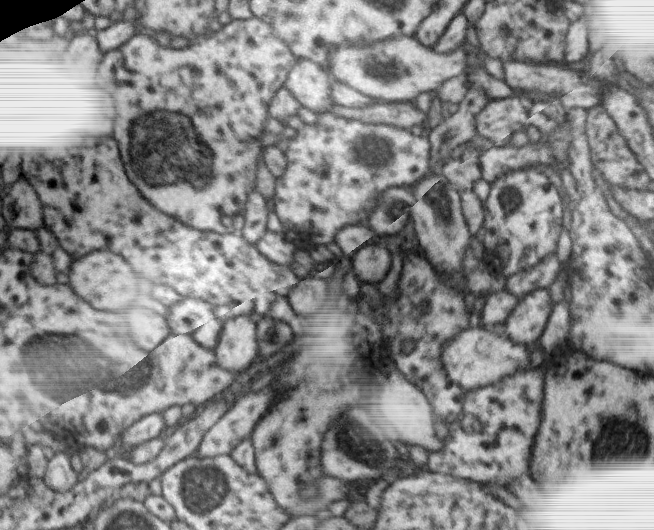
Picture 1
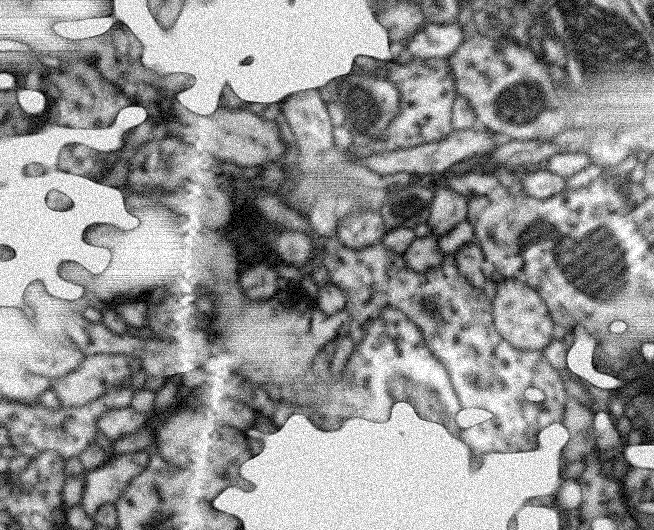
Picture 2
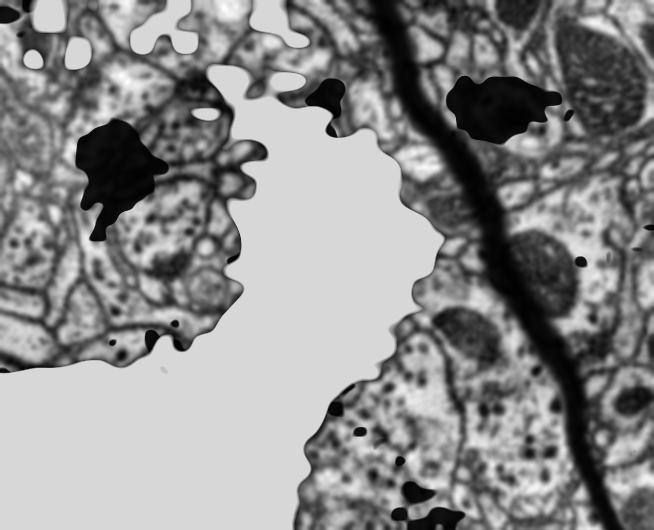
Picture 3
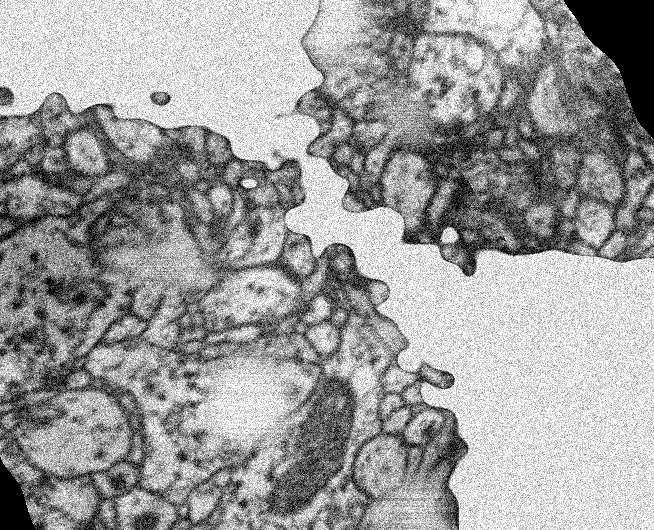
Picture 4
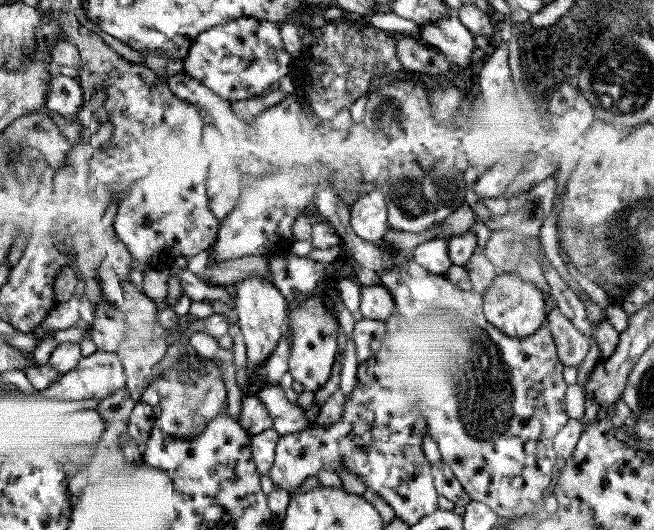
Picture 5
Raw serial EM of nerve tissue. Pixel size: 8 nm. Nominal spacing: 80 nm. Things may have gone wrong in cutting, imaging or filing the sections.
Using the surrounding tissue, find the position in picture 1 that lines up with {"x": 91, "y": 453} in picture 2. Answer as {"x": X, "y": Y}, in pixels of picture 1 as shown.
{"x": 475, "y": 15}

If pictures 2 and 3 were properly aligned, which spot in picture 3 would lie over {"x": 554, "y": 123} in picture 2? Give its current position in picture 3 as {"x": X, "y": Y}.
{"x": 539, "y": 134}

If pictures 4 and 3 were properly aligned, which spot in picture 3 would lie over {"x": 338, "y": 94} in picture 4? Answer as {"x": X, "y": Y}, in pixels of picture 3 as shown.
{"x": 182, "y": 164}

